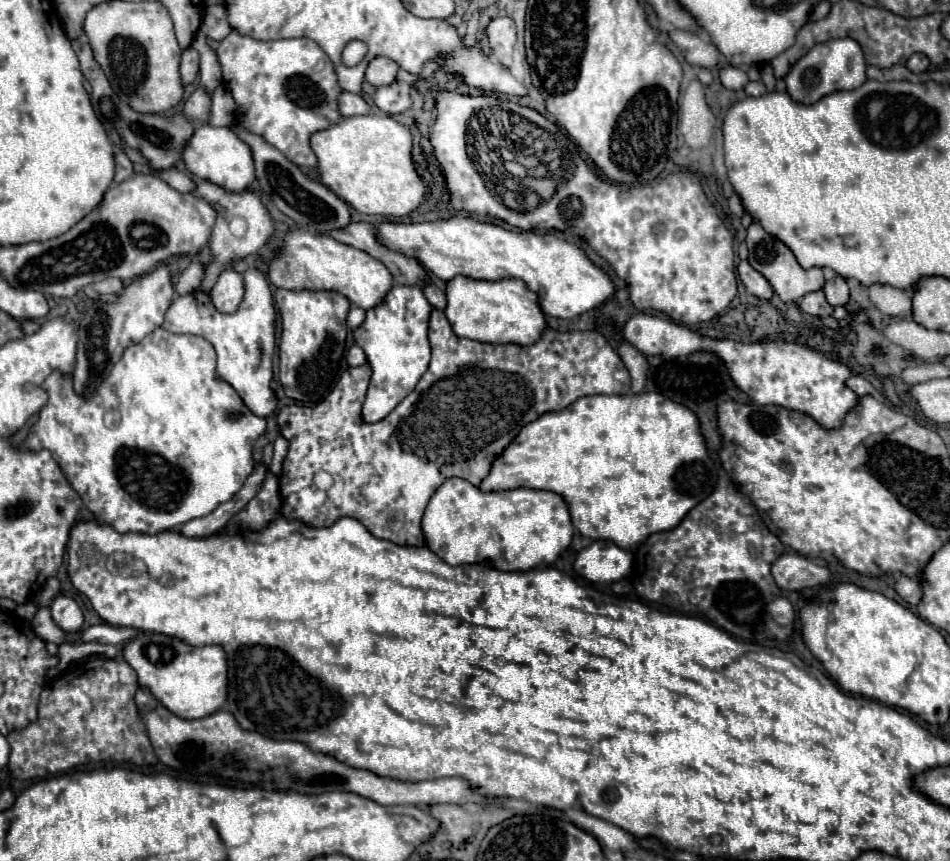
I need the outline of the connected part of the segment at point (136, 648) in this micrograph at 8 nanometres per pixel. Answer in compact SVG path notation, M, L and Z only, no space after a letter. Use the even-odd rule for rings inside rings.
M141 632L121 646L123 660L137 672L139 686L145 686L167 710L179 718L203 718L213 714L227 696L227 662L219 646L193 648L177 638Z

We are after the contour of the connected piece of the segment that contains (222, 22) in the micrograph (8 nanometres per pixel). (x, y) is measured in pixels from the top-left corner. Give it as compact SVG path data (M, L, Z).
M213 4L213 6L205 8L205 16L203 16L203 22L201 22L201 32L211 40L223 40L231 32L231 26L227 22L223 4Z

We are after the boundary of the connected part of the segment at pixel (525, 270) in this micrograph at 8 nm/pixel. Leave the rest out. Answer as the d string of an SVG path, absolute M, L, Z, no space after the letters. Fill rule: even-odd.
M461 216L423 224L383 222L377 226L377 232L387 248L417 258L427 272L441 280L451 280L459 274L473 280L519 278L537 294L539 308L547 316L575 318L615 296L613 280L591 262L585 250L553 234L513 232Z

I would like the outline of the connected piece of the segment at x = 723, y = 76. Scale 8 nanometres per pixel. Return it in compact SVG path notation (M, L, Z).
M723 66L719 70L719 80L729 90L741 90L749 82L747 74L741 68L735 68L735 66Z

